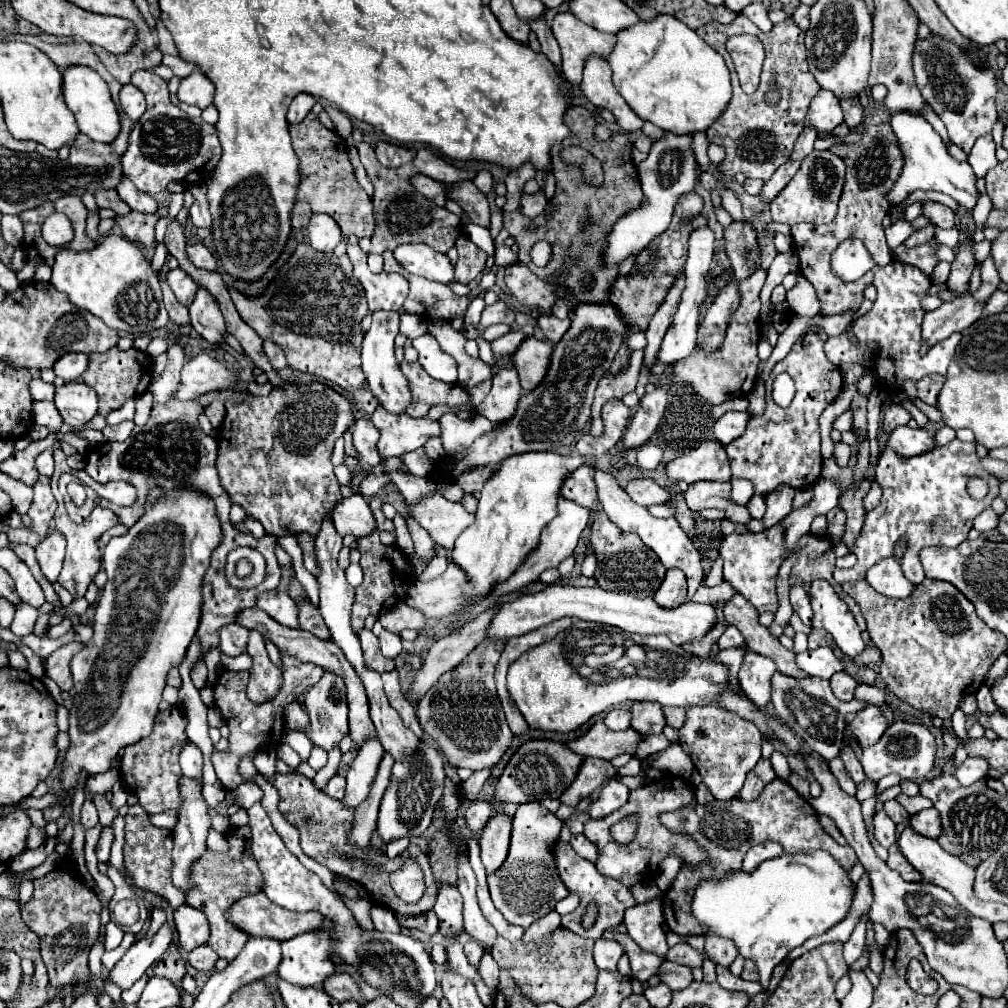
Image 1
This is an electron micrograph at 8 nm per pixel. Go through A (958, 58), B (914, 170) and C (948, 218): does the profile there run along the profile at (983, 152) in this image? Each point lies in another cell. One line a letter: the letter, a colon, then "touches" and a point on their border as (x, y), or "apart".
A: touches (976, 140)
B: touches (972, 169)
C: apart

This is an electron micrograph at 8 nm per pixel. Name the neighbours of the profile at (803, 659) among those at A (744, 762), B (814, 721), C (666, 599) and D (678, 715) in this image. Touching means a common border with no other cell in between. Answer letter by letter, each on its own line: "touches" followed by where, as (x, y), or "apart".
A: apart
B: touches (819, 677)
C: apart
D: apart

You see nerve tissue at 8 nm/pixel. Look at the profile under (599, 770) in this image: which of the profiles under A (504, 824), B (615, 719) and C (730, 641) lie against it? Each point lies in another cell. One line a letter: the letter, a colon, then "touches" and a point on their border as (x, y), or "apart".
A: apart
B: apart
C: apart

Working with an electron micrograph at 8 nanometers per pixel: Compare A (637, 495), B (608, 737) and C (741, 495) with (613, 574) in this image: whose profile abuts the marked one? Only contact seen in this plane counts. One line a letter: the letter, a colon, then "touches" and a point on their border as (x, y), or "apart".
A: apart
B: apart
C: apart

